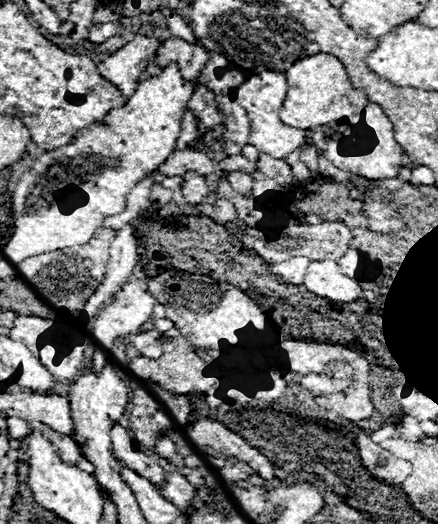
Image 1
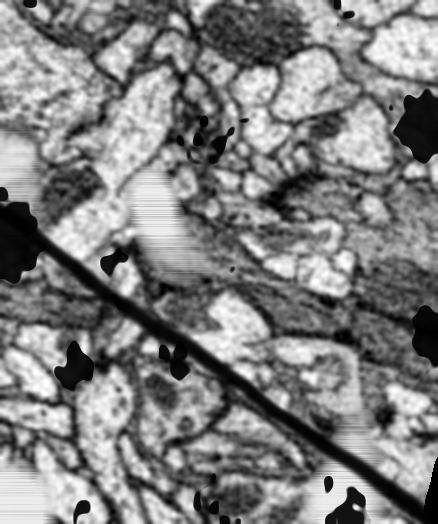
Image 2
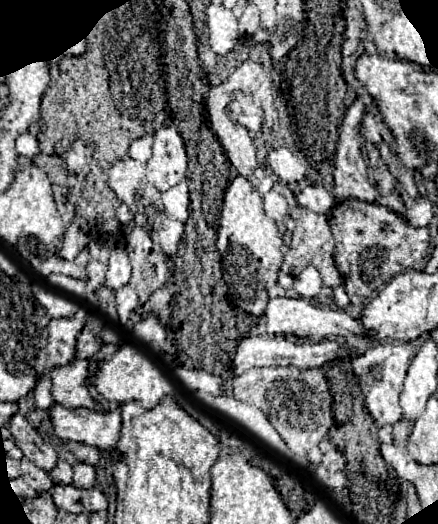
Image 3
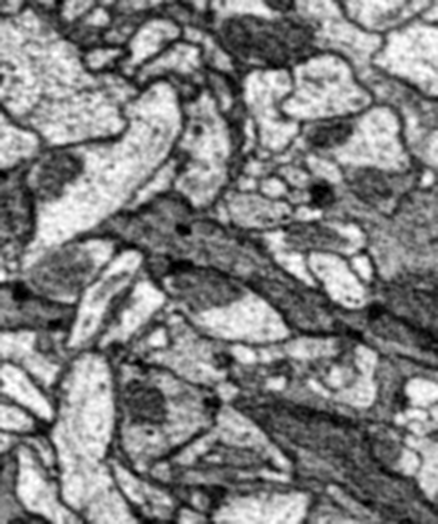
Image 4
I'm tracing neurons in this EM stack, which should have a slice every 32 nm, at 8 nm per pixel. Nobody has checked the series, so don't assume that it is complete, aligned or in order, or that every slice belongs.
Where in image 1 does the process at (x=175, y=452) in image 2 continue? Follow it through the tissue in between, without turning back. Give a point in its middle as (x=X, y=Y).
(x=165, y=448)

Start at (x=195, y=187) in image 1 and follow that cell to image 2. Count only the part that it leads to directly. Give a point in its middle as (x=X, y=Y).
(x=185, y=182)

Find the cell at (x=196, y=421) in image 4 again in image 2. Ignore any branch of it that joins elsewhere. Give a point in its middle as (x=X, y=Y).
(x=174, y=403)

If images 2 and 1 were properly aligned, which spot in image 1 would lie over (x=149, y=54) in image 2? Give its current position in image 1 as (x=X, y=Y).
(x=153, y=64)

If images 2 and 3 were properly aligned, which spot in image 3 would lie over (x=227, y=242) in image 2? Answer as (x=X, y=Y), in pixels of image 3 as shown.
(x=180, y=262)

